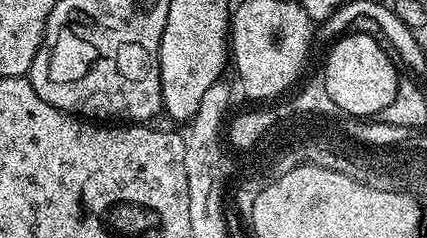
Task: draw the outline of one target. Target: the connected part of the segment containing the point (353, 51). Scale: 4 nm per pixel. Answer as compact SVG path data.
M352 34L339 36L329 46L333 47L329 49L328 60L322 66L326 93L330 95L337 112L345 111L348 117L376 117L382 109L386 109L386 105L390 105L390 101L394 101L401 76L396 75L397 64L393 56L385 50L375 34Z

